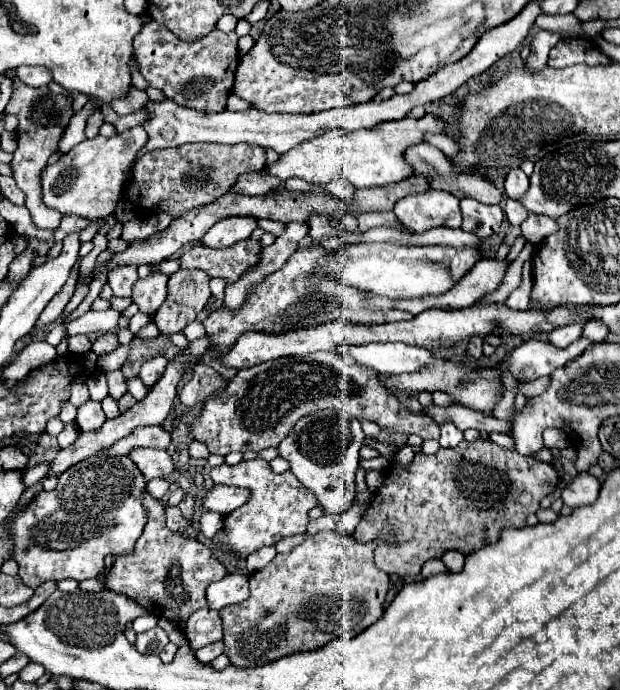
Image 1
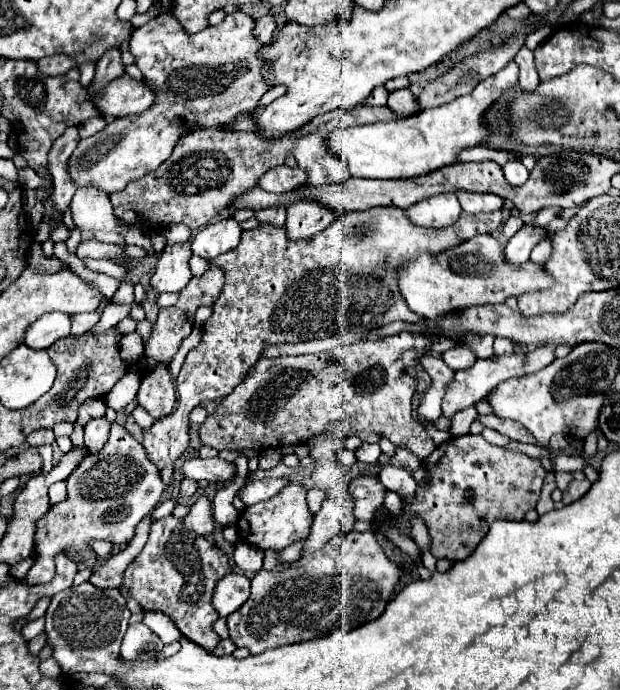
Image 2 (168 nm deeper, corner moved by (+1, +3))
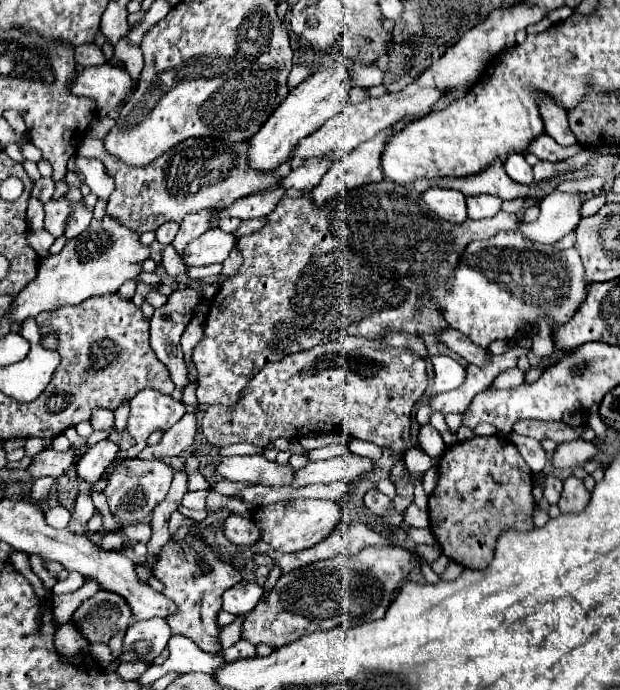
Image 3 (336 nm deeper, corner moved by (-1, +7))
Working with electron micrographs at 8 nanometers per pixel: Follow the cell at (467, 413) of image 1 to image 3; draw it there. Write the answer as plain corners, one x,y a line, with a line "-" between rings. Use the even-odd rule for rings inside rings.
518,421
514,425
514,433
526,435
538,441
552,439
556,443
562,443
562,441
572,441
582,437
584,427
570,427
562,421

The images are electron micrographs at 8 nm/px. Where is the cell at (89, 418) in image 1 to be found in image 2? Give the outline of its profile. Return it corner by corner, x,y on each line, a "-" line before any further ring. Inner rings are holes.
106,417
90,419
84,425
84,445
90,449
90,453
96,453
104,447
104,441
108,439
108,429
110,429
110,421

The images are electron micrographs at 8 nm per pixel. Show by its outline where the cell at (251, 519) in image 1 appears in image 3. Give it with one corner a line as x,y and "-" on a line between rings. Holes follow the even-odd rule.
296,499
296,501
280,501
274,505
260,507
254,513
254,521
262,529
262,539
268,545
272,545
282,553
296,553
324,541
334,531
334,527
338,527
344,521
344,511
342,505
336,501

